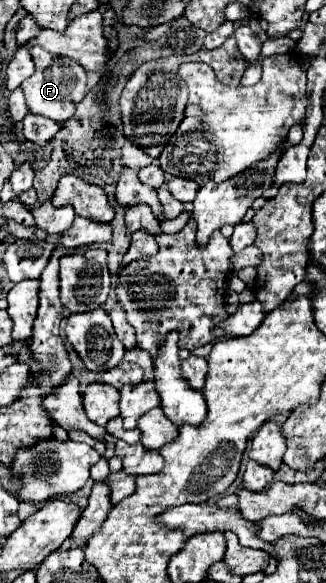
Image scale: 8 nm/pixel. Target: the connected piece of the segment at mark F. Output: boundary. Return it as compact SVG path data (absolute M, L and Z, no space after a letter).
M34 46L30 50L30 54L32 54L32 60L36 64L36 72L28 80L24 80L22 86L20 86L24 90L24 94L26 94L26 102L28 102L30 112L46 116L46 118L50 118L54 122L66 122L68 118L74 116L76 104L88 92L84 68L78 62L74 62L70 58L64 58L64 56L50 54L40 46Z

